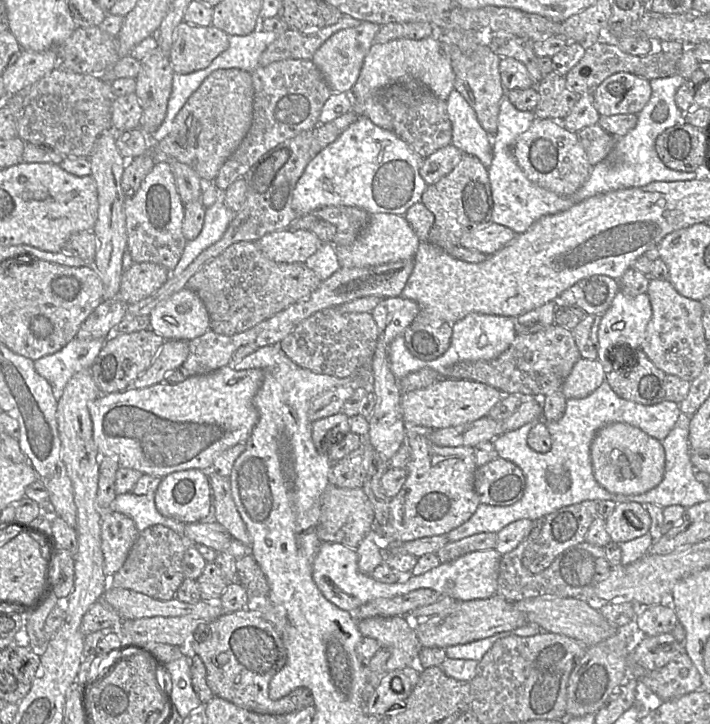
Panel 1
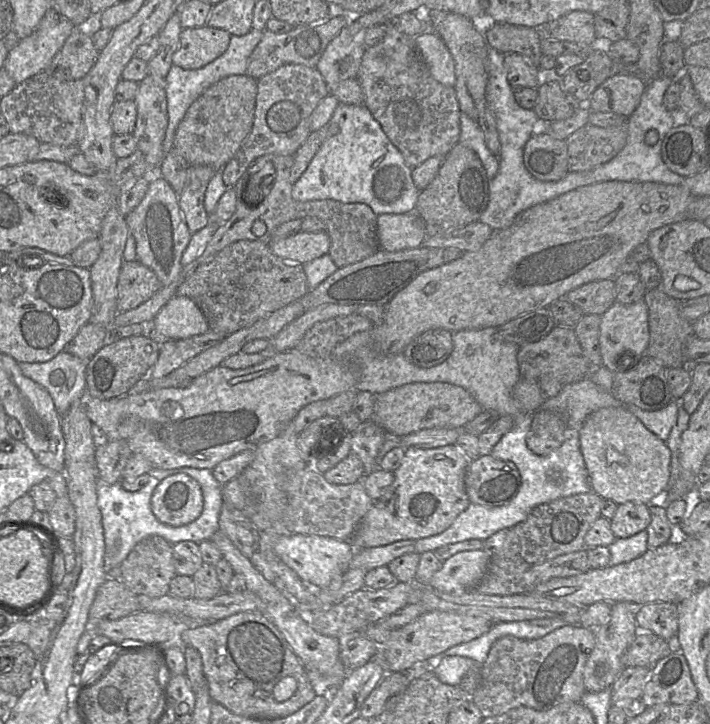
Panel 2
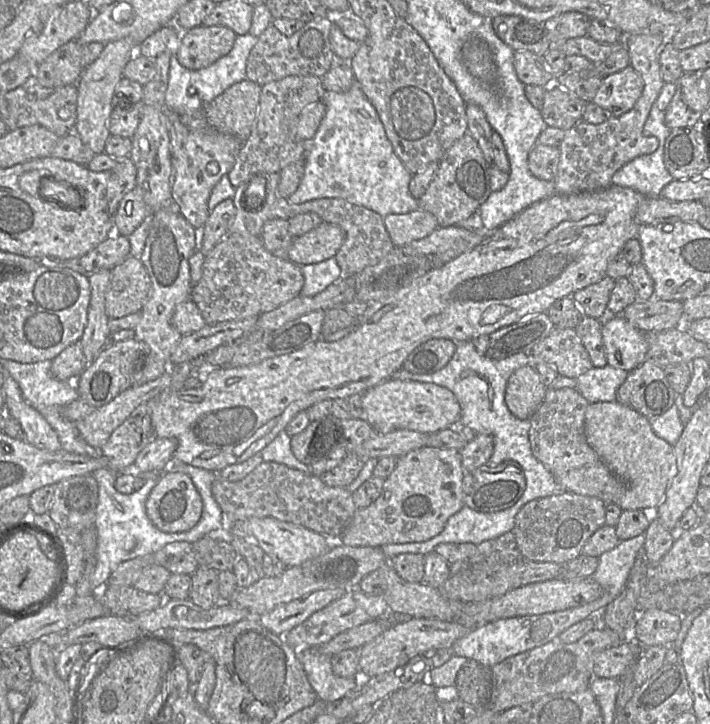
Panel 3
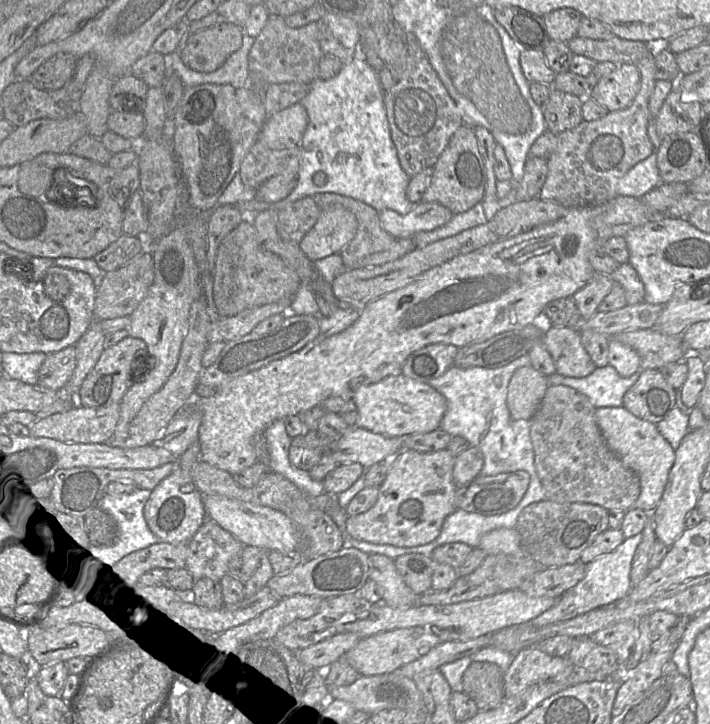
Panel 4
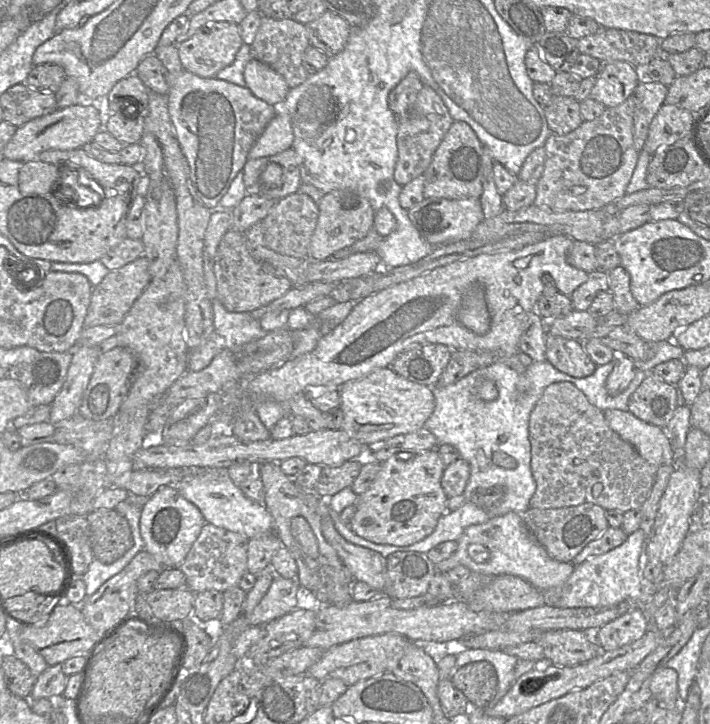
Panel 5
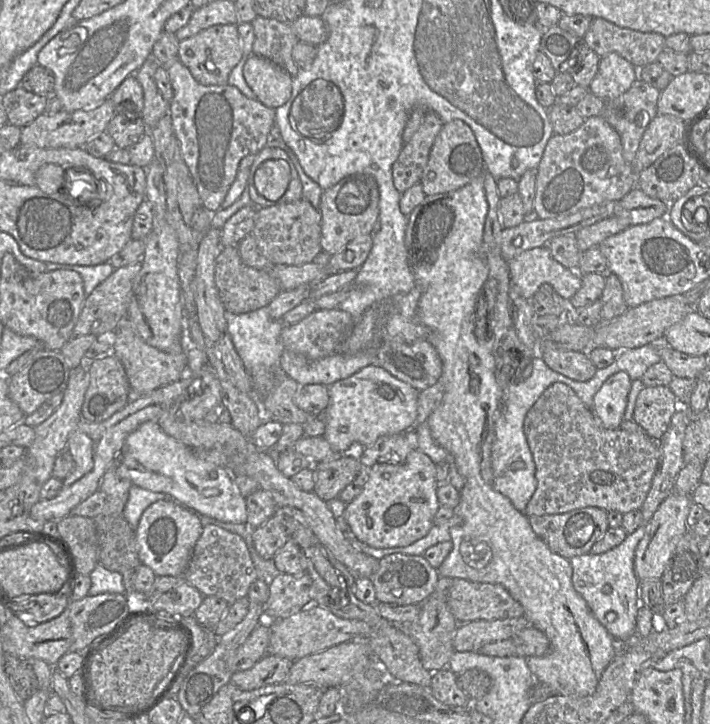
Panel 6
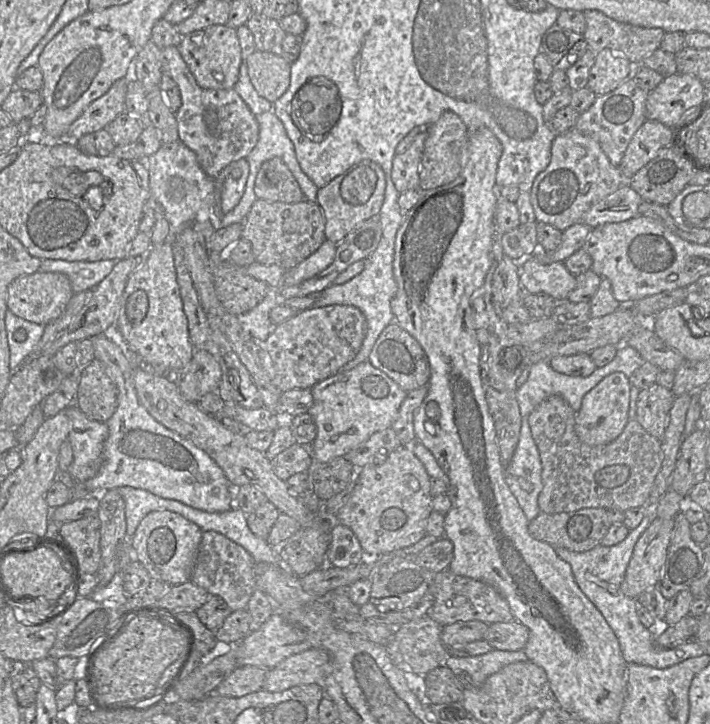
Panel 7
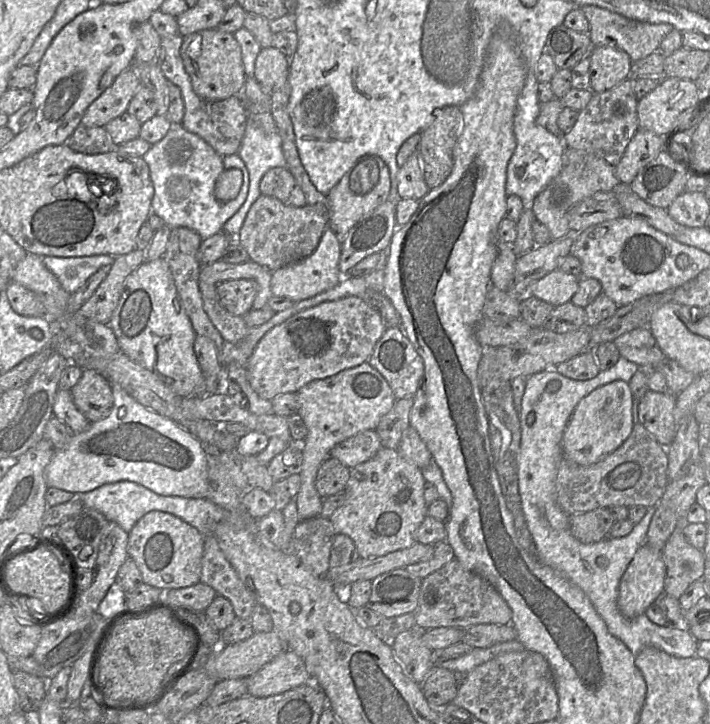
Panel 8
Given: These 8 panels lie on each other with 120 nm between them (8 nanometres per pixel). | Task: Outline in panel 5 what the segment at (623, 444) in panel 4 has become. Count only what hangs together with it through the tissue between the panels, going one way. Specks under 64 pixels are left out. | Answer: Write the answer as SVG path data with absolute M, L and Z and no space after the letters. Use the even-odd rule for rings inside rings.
M611 409L603 411L603 413L609 427L623 440L630 443L650 464L659 468L664 464L677 463L677 454L673 448L671 439L664 429L638 419L628 410Z

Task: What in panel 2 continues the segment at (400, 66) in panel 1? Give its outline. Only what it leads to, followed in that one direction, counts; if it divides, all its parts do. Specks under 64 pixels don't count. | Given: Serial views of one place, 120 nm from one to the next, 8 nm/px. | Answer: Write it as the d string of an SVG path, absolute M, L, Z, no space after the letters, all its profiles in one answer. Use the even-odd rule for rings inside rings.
M428 30L413 38L432 77L444 86L454 87L456 83L454 60L440 36Z

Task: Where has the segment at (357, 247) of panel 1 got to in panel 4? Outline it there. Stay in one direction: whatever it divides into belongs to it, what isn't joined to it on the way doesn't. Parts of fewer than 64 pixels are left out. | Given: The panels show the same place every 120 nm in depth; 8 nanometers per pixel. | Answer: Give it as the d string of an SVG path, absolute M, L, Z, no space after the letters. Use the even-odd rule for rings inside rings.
M426 202L416 204L404 216L392 210L380 212L383 229L396 240L435 230L449 222L452 217L453 213L445 206Z

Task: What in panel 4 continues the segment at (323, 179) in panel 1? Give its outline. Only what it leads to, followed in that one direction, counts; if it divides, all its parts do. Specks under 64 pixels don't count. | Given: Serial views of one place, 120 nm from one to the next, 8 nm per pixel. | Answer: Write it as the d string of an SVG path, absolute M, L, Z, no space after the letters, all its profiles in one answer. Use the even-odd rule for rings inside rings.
M359 44L357 54L343 65L341 71L332 79L316 79L310 85L310 92L300 102L308 114L308 125L300 143L301 165L294 190L285 199L269 204L268 209L279 211L288 204L316 194L332 193L361 201L378 213L392 210L404 216L415 204L406 197L410 178L401 168L396 148L391 139L389 123L384 105L384 90L378 74L361 57ZM316 173L327 175L323 186L316 186L313 177Z

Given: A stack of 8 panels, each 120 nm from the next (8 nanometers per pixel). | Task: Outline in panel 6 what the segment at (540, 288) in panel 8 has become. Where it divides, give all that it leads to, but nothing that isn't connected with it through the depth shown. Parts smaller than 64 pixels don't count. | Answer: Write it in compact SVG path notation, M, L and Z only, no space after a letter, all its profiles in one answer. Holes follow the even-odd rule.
M547 246L525 250L508 261L511 283L530 300L543 284L550 284L565 300L582 286L582 275L555 260Z

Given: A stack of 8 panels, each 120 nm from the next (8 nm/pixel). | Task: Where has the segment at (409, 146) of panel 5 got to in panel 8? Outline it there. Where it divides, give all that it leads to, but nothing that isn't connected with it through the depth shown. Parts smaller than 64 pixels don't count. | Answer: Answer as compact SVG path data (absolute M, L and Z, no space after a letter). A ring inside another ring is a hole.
M416 150L408 157L405 164L398 169L398 195L401 199L420 200L429 190L423 177L421 158Z

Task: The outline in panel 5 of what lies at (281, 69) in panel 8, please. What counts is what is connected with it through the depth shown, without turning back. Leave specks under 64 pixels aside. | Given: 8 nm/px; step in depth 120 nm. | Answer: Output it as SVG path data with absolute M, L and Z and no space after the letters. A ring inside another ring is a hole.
M250 60L244 70L246 87L258 99L274 107L286 99L290 87L285 79L270 66L257 60Z

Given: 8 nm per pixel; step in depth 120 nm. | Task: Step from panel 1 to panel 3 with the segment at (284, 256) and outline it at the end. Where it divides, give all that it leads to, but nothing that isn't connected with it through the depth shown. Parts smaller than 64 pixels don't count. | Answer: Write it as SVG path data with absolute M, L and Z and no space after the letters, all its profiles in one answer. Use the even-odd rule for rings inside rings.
M323 221L316 228L293 239L287 259L299 266L319 263L334 257L343 242L343 230Z

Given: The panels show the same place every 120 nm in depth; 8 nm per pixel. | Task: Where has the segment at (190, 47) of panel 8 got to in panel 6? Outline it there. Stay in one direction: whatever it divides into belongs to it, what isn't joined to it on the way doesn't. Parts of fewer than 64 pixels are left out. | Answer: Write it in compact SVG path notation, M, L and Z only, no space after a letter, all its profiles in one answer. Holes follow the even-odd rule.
M218 24L179 43L178 58L197 82L205 86L226 85L234 67L243 56L241 37L235 24Z

